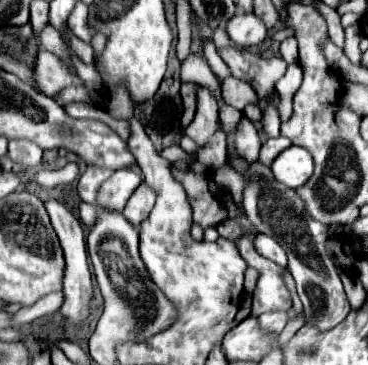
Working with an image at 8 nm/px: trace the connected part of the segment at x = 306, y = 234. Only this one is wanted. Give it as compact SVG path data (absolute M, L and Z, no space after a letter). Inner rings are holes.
M231 158L229 164L249 180L245 188L245 200L243 200L243 208L249 222L257 228L257 232L273 236L287 250L287 256L289 256L287 270L295 278L297 292L303 302L303 310L307 314L307 322L315 324L321 332L331 330L337 322L341 322L349 314L351 306L347 302L347 296L339 278L339 268L333 264L333 260L327 254L327 246L325 246L327 228L315 222L305 212L303 202L295 194L295 190L287 188L285 184L273 178L269 166L263 166L261 162L253 162L249 166L239 158Z

